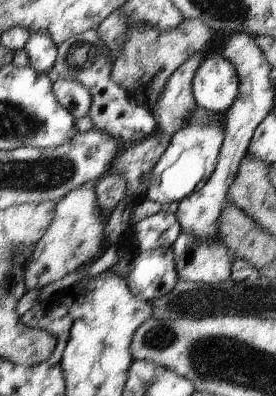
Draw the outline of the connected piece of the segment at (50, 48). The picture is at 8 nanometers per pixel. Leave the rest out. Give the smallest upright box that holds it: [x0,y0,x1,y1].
[23,32,57,73]

